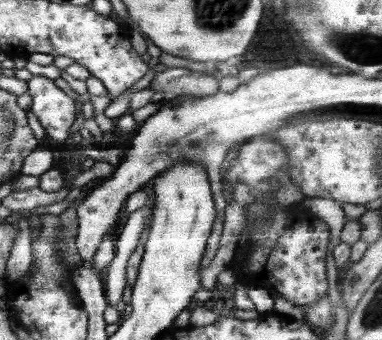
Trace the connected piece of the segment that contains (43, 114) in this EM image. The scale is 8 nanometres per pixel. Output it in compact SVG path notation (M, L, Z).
M33 74L27 81L27 92L32 96L31 111L50 138L64 142L74 122L74 104L66 92L56 88L52 79Z

